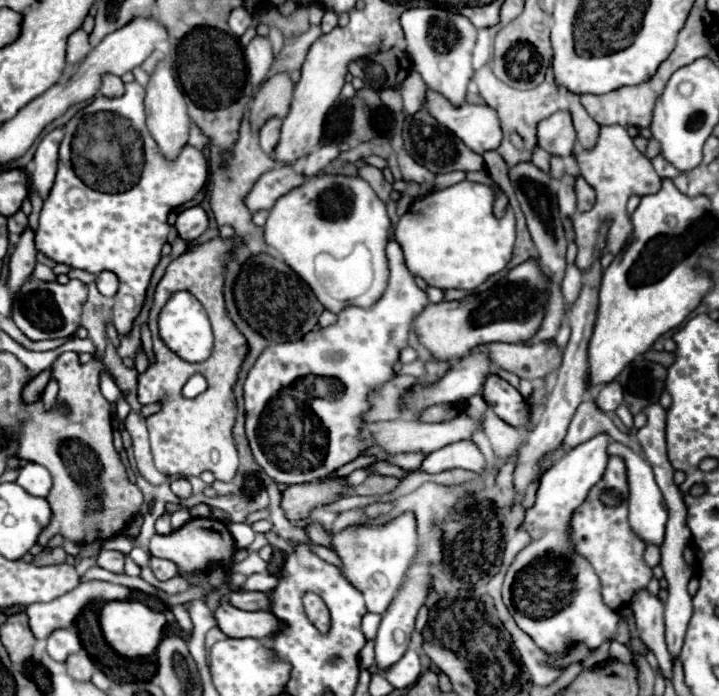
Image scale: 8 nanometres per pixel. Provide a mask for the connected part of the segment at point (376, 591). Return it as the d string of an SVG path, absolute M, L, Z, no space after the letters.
M403 512L381 526L349 526L331 536L331 548L341 558L339 570L363 594L367 610L383 614L389 600L397 594L405 572L417 552L417 518Z

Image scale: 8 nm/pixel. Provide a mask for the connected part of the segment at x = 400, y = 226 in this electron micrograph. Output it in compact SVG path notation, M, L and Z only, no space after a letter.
M463 180L415 200L395 228L395 240L403 248L409 272L441 290L475 290L489 276L501 272L513 252L515 216L507 206L505 216L495 218L493 198L489 186Z

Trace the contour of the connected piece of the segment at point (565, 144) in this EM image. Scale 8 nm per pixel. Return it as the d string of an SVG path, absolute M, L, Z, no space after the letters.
M559 110L547 120L543 120L537 128L539 136L539 146L547 150L549 154L557 156L571 156L577 140L577 132L573 128L571 112L569 110Z

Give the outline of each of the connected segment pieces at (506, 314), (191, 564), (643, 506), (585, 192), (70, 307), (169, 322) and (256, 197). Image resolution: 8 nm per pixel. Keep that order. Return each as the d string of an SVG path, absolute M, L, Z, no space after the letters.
M535 258L509 270L505 280L481 294L467 294L463 300L429 304L413 318L413 332L435 360L459 360L471 350L493 342L523 342L531 338L541 320L547 302L545 272Z
M191 518L181 528L173 530L167 536L155 534L150 539L149 551L152 556L172 560L179 568L179 574L193 574L205 572L215 564L229 564L235 552L235 540L227 530L227 524L215 518Z
M611 442L609 444L609 454L617 454L625 460L627 464L627 478L629 478L629 524L631 530L645 542L645 544L655 544L661 546L665 540L665 524L667 524L667 508L665 500L661 496L661 488L655 482L653 468L649 468L649 462L635 454L631 448Z
M577 176L575 194L577 194L577 212L587 212L587 210L591 210L595 206L595 192L587 184L587 180L581 178L581 176Z
M73 278L67 284L57 282L27 282L13 302L11 318L15 326L29 340L49 340L49 338L69 338L79 328L81 306L87 300L87 284Z
M177 292L169 298L169 302L165 304L165 308L159 314L159 334L161 334L163 342L173 352L177 352L177 356L181 356L183 360L189 360L189 362L207 360L213 350L213 332L211 332L207 312L199 304L199 300L195 296L191 296L189 292Z
M281 164L281 166L275 166L273 170L265 172L253 186L253 190L247 194L245 198L245 204L251 212L257 212L257 210L271 210L275 206L275 202L291 192L293 188L301 186L307 178L303 174L297 174L293 170L293 166L289 164Z

